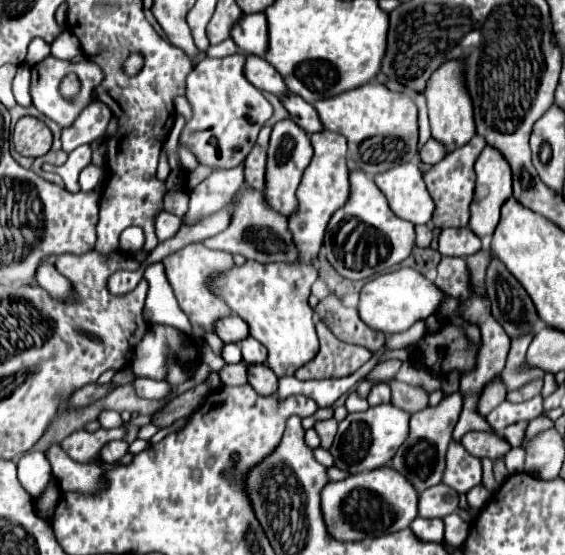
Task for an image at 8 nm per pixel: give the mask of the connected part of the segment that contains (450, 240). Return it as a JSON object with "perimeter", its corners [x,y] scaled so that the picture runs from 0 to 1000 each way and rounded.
{"perimeter":[[[788,413],[777,420],[777,456],[795,463],[830,463],[851,449],[851,431],[830,413]]]}

